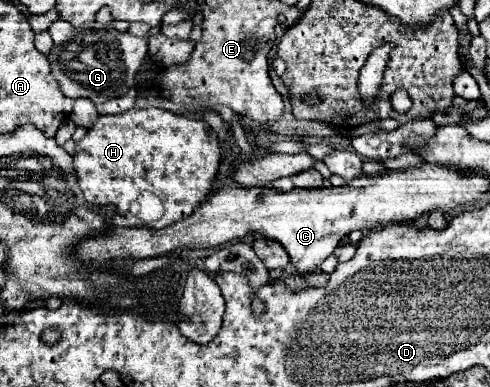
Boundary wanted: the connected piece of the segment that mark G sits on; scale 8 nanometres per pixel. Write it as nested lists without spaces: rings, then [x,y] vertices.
[[[58,18],[50,24],[48,32],[54,40],[48,60],[60,90],[68,98],[90,98],[94,104],[102,104],[112,96],[126,94],[128,88],[134,86],[134,74],[140,70],[140,64],[148,54],[148,38],[138,38],[112,26],[74,28],[70,22]]]

